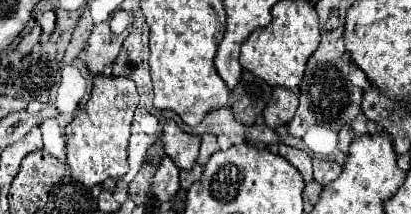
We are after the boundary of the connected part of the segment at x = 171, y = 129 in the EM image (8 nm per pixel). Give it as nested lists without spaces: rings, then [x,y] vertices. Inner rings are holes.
[[[168,121],[164,125],[164,133],[162,133],[162,141],[164,141],[164,151],[166,155],[180,167],[180,169],[192,169],[198,157],[198,149],[200,149],[200,137],[188,135],[184,133],[174,121]]]

